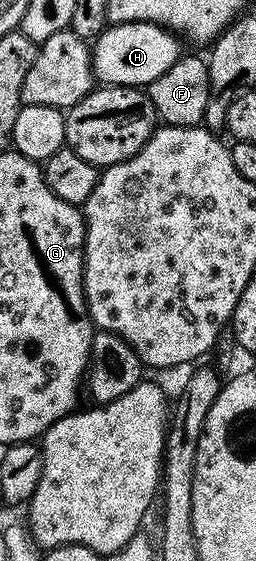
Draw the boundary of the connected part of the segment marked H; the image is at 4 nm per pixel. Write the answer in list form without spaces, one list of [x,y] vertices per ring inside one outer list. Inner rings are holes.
[[[115,24],[106,27],[101,35],[92,41],[93,75],[102,85],[123,88],[141,88],[155,78],[167,74],[171,66],[181,59],[182,41],[168,28],[159,24]]]

